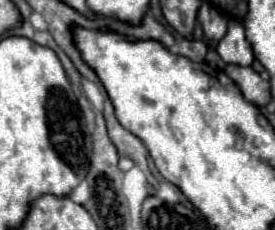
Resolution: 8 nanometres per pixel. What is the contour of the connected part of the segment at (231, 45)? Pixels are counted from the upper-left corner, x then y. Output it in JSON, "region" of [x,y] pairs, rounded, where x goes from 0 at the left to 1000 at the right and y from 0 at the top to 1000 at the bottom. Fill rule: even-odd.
{"region":[[[847,83],[833,91],[825,152],[789,187],[782,213],[818,274],[847,274],[876,291],[905,291],[920,274],[920,222],[913,222],[913,196],[898,187],[891,126],[876,100]]]}

